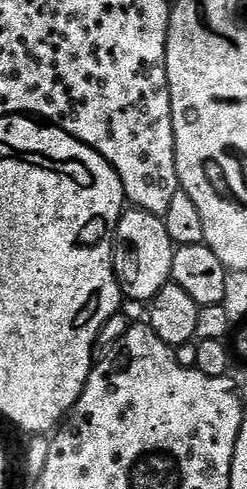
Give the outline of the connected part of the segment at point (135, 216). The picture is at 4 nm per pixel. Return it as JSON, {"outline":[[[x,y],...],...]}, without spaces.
{"outline":[[[129,208],[122,213],[117,232],[113,240],[113,267],[117,283],[121,286],[121,293],[126,299],[133,302],[142,302],[148,304],[152,302],[153,297],[171,282],[171,264],[173,263],[174,252],[171,236],[167,236],[165,219],[157,218],[151,212]]]}

